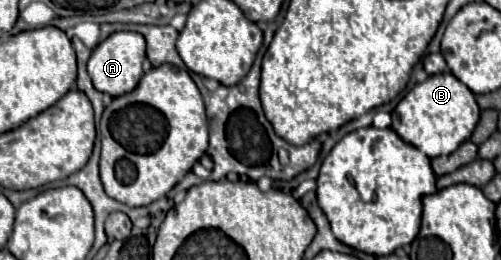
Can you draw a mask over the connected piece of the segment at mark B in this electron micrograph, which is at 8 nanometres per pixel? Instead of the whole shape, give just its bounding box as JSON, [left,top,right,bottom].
[392,71,480,159]

